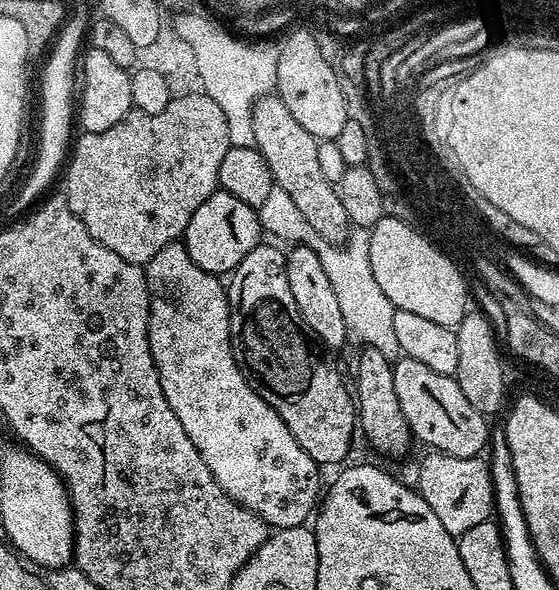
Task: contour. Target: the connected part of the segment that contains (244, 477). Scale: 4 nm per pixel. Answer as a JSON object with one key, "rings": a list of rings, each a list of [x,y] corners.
{"rings":[[[182,243],[164,247],[164,251],[156,251],[156,255],[152,255],[152,259],[144,266],[144,272],[148,285],[148,295],[150,296],[148,347],[152,351],[154,366],[160,375],[160,387],[164,391],[164,399],[168,399],[168,407],[172,407],[176,419],[180,419],[180,427],[184,427],[184,435],[188,435],[188,439],[192,441],[192,447],[196,447],[196,451],[200,453],[200,459],[204,459],[204,463],[208,463],[208,471],[212,471],[216,483],[220,483],[220,487],[233,501],[240,503],[260,519],[264,519],[266,524],[275,530],[306,525],[311,520],[312,514],[320,501],[320,489],[318,493],[320,467],[308,455],[308,451],[304,451],[304,447],[300,447],[300,443],[296,443],[296,439],[292,435],[292,431],[288,431],[284,419],[280,419],[276,410],[268,403],[264,403],[264,399],[260,399],[260,395],[256,395],[256,391],[252,391],[248,379],[244,379],[244,375],[234,358],[232,343],[230,342],[230,298],[227,286],[223,282],[221,285],[218,282],[221,280],[215,274],[196,267],[196,263],[192,263],[192,259],[188,255],[185,244]]]}

